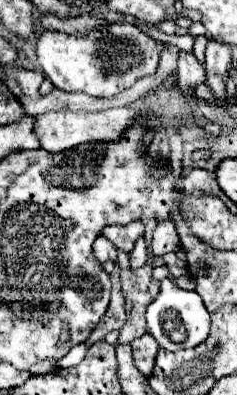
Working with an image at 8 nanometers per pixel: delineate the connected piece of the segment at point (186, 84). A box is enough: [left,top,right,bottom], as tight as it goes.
[176,53,204,101]

